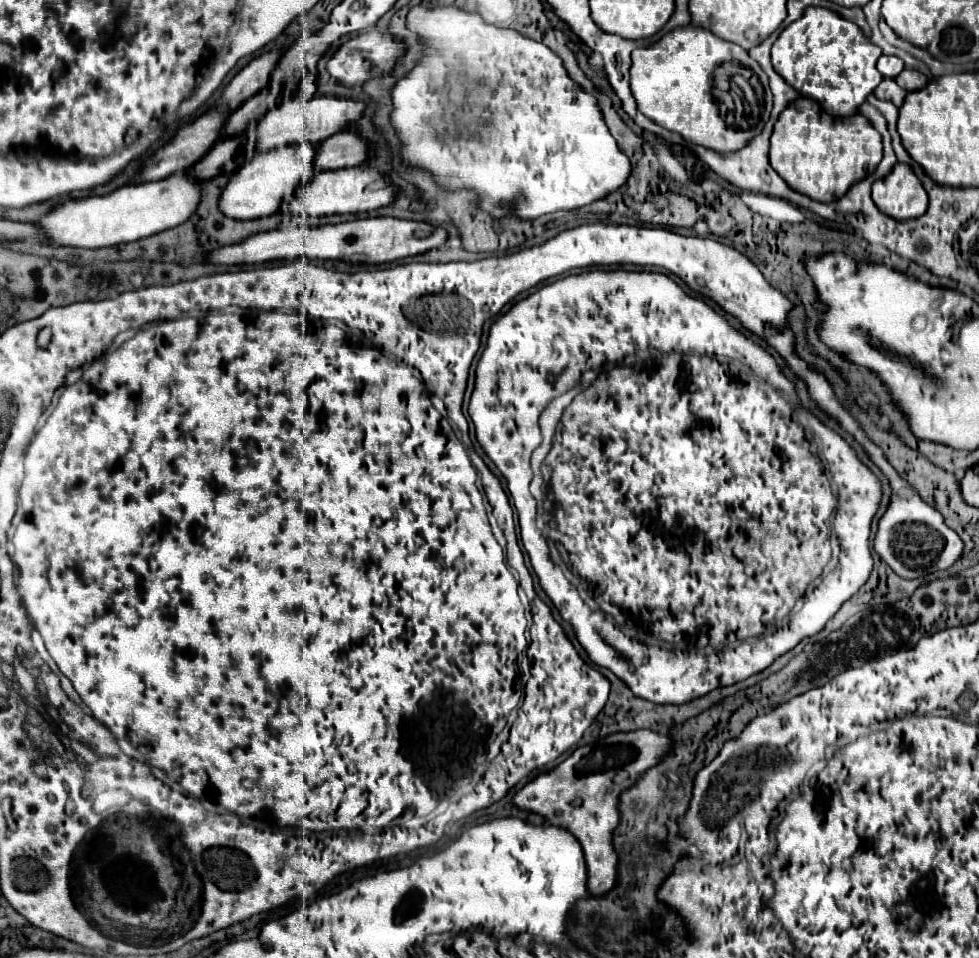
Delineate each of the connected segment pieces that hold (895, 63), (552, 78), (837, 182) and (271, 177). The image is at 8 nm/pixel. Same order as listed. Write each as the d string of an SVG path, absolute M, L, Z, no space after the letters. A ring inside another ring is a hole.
M881 56L877 70L883 74L883 78L897 78L903 70L903 60L897 56Z
M415 6L407 16L407 26L409 26L409 30L421 34L422 43L426 46L426 54L421 60L421 64L417 68L413 68L413 72L407 78L399 80L391 92L393 104L395 104L391 120L393 120L393 126L399 134L399 138L405 142L403 160L407 164L431 170L435 180L441 186L445 186L447 190L455 190L455 188L463 188L463 186L475 188L479 192L479 206L495 218L509 214L509 210L497 208L499 202L513 204L513 212L519 218L533 220L543 214L551 214L551 212L559 212L559 210L577 210L581 206L587 206L587 204L603 198L607 192L617 190L621 184L625 184L629 170L631 170L629 158L619 150L617 142L605 128L605 122L601 120L601 110L597 108L597 100L569 78L569 74L565 72L565 68L561 64L561 58L551 48L547 48L545 44L535 42L531 38L525 38L519 32L489 26L481 20L479 14L469 14L469 12L463 12L453 6L449 6L449 8L443 6L443 8L433 8L433 10Z
M797 98L779 116L771 136L771 166L789 184L817 202L833 202L847 190L875 172L883 158L881 134L865 120L865 116L829 116L815 100Z
M301 142L295 146L279 146L273 150L257 152L255 158L243 164L229 180L225 192L221 194L219 208L227 216L237 220L251 220L271 216L281 210L281 204L297 194L303 184L315 176L315 144ZM313 156L313 158L311 158Z

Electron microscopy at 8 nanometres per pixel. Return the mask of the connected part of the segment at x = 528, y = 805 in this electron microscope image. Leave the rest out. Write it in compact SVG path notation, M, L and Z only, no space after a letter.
M633 730L609 734L597 742L577 748L567 760L555 766L551 772L537 776L533 782L525 784L517 796L517 808L537 812L547 818L549 824L565 826L571 830L585 852L589 888L593 894L603 896L617 884L617 852L613 848L613 832L619 824L619 796L623 790L637 784L637 780L673 748L669 732L653 730Z

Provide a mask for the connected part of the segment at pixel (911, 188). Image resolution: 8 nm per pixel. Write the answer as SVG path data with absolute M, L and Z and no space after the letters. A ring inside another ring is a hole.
M895 164L889 176L873 184L873 202L895 220L919 218L927 210L927 192L907 164Z

